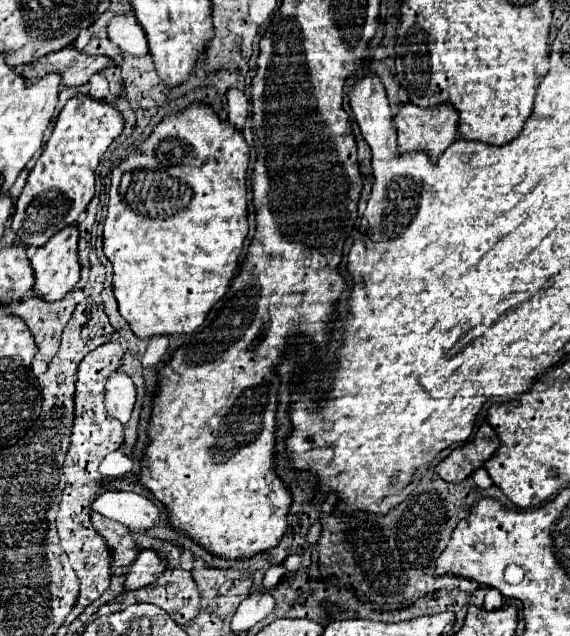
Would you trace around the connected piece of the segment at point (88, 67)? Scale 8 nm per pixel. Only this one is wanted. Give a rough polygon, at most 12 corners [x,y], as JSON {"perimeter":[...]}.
{"perimeter":[[67,47],[25,65],[33,83],[59,73],[65,87],[77,87],[111,65],[109,57],[89,57]]}

